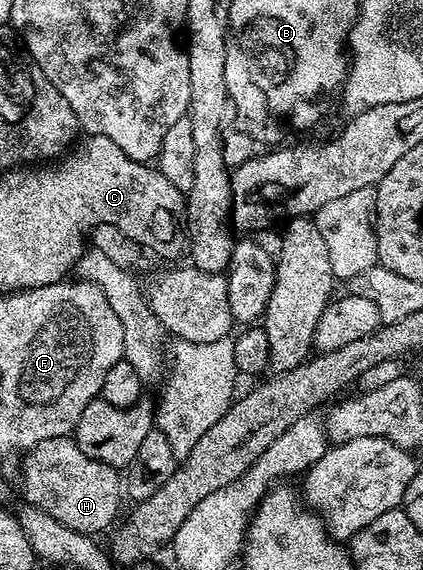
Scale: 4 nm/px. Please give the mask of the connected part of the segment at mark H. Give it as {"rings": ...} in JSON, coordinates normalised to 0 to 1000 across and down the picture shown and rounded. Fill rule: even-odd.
{"rings":[[[158,763],[118,767],[80,781],[54,805],[47,847],[78,891],[116,902],[147,921],[215,942],[234,940],[234,932],[253,933],[277,916],[284,868],[288,875],[286,835],[284,840],[274,835],[281,833],[277,821],[203,802],[177,768]]]}

